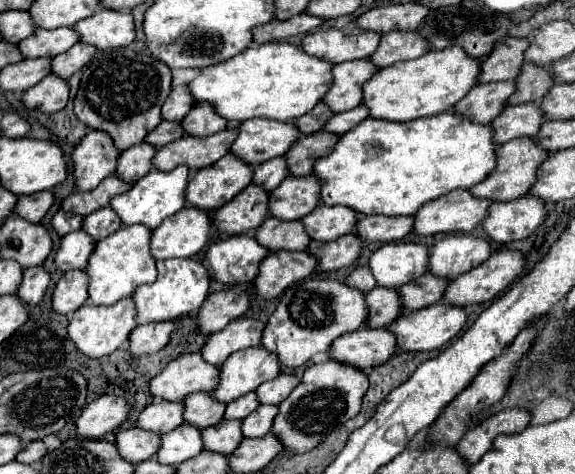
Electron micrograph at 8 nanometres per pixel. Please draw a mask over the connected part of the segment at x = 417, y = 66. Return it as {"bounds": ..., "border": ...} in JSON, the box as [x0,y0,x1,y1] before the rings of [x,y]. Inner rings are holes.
{"bounds":[364,48,480,122],"border":[[[462,48],[430,50],[426,56],[408,62],[396,62],[390,68],[380,68],[372,80],[364,84],[364,106],[370,108],[372,118],[408,122],[422,116],[434,116],[450,110],[476,84],[480,74],[480,60],[470,58]]]}

